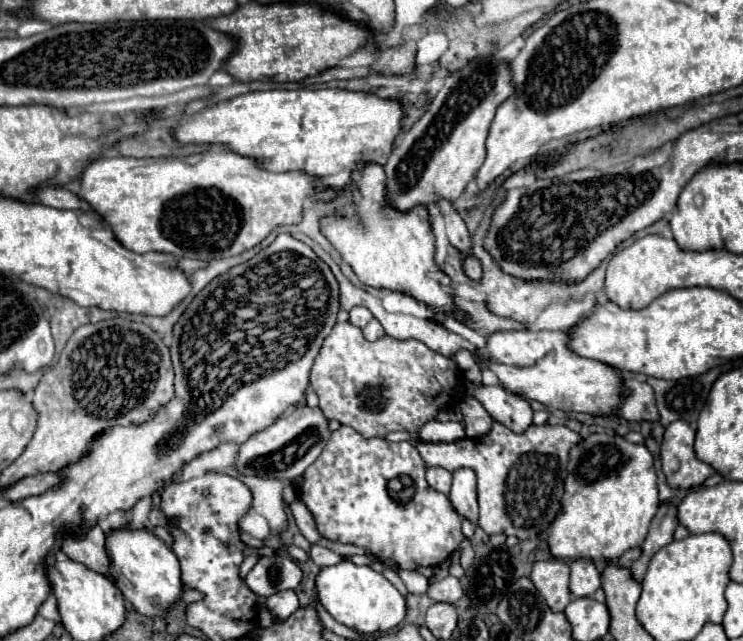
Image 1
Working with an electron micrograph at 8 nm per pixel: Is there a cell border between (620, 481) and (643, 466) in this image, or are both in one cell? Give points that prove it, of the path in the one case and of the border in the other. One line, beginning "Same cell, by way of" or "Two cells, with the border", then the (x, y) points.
Same cell, by way of (629, 468)

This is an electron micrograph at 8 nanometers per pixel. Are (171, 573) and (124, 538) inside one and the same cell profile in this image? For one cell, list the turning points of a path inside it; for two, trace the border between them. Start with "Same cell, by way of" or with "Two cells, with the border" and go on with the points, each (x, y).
Same cell, by way of (165, 566), (146, 554)

